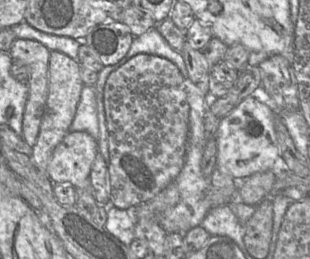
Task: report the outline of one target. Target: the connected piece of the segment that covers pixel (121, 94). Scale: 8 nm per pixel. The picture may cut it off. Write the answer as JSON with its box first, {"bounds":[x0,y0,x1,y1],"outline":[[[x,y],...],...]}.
{"bounds":[104,53,190,210],"outline":[[[145,53],[133,56],[109,75],[104,104],[109,133],[109,202],[124,210],[150,201],[181,172],[188,147],[190,106],[179,68],[166,58]]]}

